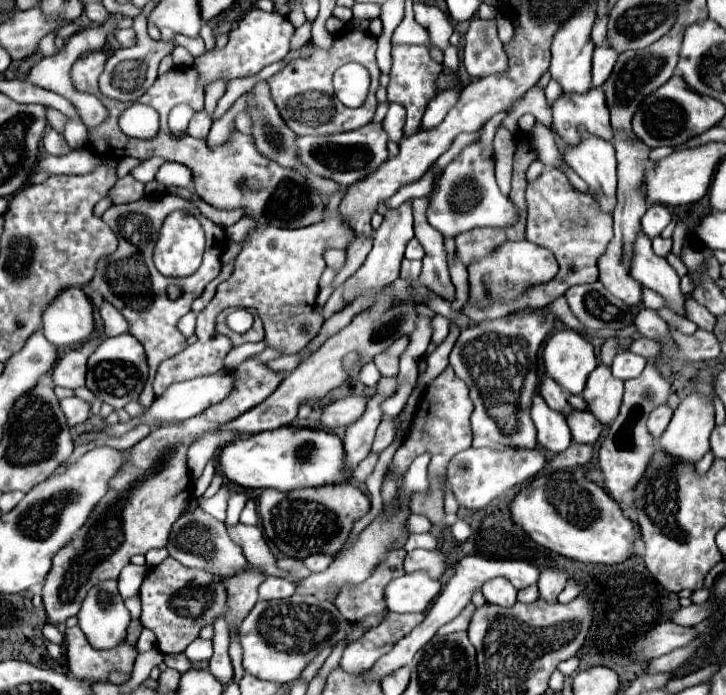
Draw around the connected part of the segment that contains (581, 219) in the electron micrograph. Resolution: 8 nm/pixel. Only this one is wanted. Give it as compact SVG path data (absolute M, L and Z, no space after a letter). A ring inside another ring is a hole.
M556 168L544 170L536 182L528 184L526 200L528 200L526 240L548 248L558 258L560 272L556 274L554 280L530 288L516 302L496 302L494 306L486 310L476 310L470 304L466 304L464 314L474 322L480 322L486 318L500 318L500 316L506 316L508 312L514 312L526 306L544 308L556 298L564 296L570 286L598 280L598 258L606 252L606 246L612 240L612 216L608 212L602 212L598 202L590 194L578 192L570 184L566 174Z

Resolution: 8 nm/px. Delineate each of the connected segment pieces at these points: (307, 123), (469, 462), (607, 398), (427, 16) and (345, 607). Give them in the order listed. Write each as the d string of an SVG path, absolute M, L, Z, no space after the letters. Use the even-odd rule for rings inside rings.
M338 34L334 48L322 50L314 48L310 60L296 60L276 72L272 78L268 78L268 86L272 92L272 100L278 106L278 112L282 120L298 134L338 134L346 130L356 130L358 126L364 126L372 120L378 100L376 90L380 86L380 70L376 66L376 40L366 34ZM346 62L358 62L372 74L372 92L368 94L366 102L360 108L346 108L336 96L332 88L332 74Z
M468 448L450 460L446 482L460 506L470 510L480 510L488 506L494 498L506 494L510 488L536 478L544 464L546 464L546 456L540 448L534 450L506 448L502 452L486 450L486 448Z
M606 364L596 366L582 392L584 400L588 402L588 410L604 426L608 426L618 416L622 394L624 394L624 382L614 378L612 370Z
M424 2L414 4L414 14L416 14L416 22L428 30L432 44L438 46L440 50L446 50L446 46L450 44L448 40L454 32L450 18L440 8Z
M404 550L390 552L386 562L382 562L382 566L378 566L378 570L374 570L374 574L366 582L362 582L362 586L346 588L336 596L334 604L338 606L340 614L348 622L352 624L362 622L366 616L372 616L372 614L378 616L386 612L382 590L390 580L404 574L404 568L402 568L404 556L406 556Z

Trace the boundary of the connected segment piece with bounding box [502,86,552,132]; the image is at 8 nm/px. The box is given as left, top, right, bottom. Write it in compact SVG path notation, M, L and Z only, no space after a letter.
M532 86L528 90L528 94L524 94L520 100L516 100L512 104L512 108L508 108L506 112L506 118L502 120L502 126L508 128L510 132L516 132L518 128L518 120L522 114L534 114L536 116L536 122L544 124L546 128L550 128L552 124L552 110L546 102L546 96L544 96L544 88L538 88L538 86Z

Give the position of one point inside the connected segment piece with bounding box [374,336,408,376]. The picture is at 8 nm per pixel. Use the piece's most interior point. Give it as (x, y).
(387, 362)

